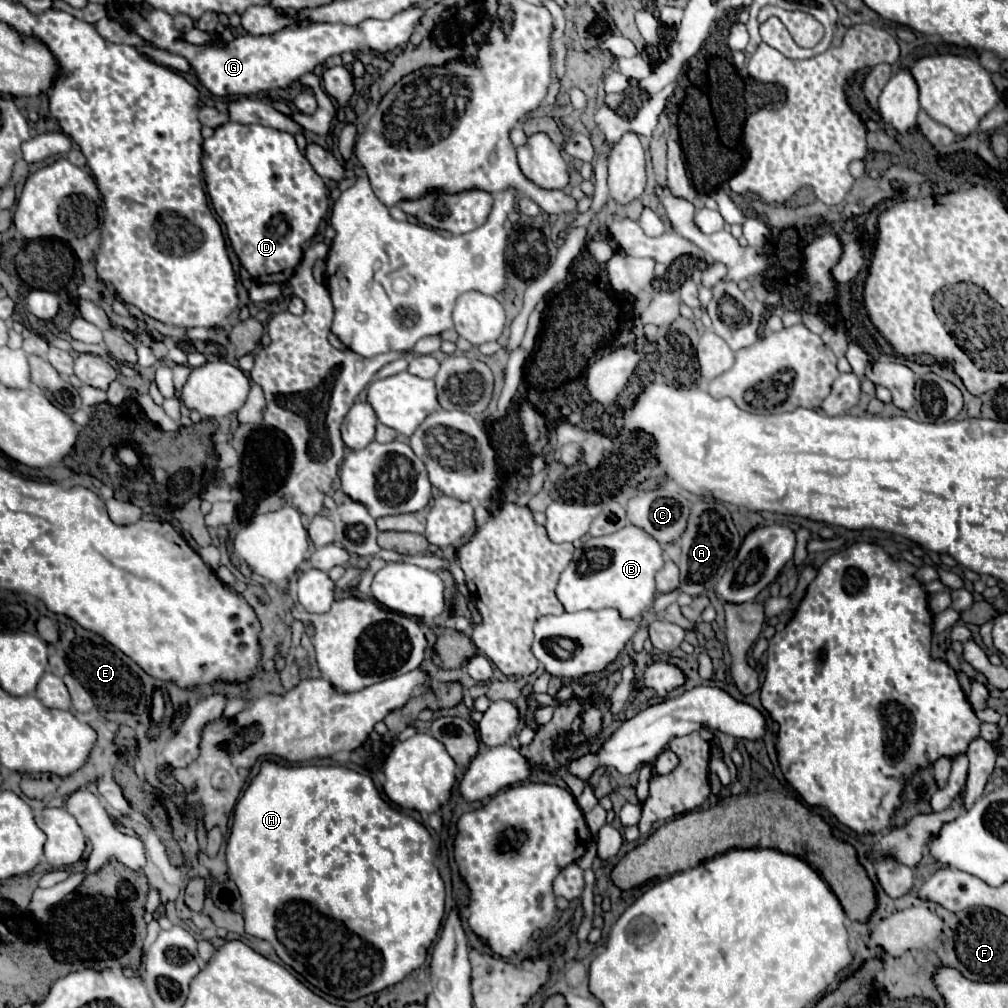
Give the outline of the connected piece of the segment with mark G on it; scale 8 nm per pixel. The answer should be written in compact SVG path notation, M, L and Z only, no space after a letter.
M413 4L413 8L407 8L405 12L399 12L397 16L389 20L363 20L357 26L349 24L313 24L309 28L283 28L281 32L275 32L271 36L249 36L243 34L235 38L233 42L217 42L209 46L193 46L183 40L179 40L179 32L173 28L173 18L157 8L143 8L143 6L109 6L109 16L123 18L131 24L131 28L143 36L145 40L151 40L163 50L169 50L173 54L181 54L189 60L193 70L197 72L199 80L217 96L249 96L265 90L275 88L287 88L291 82L299 80L303 74L311 72L317 64L325 62L333 54L343 52L375 52L379 56L385 56L387 52L395 50L403 42L409 40L413 34L413 26L423 16L423 10Z

